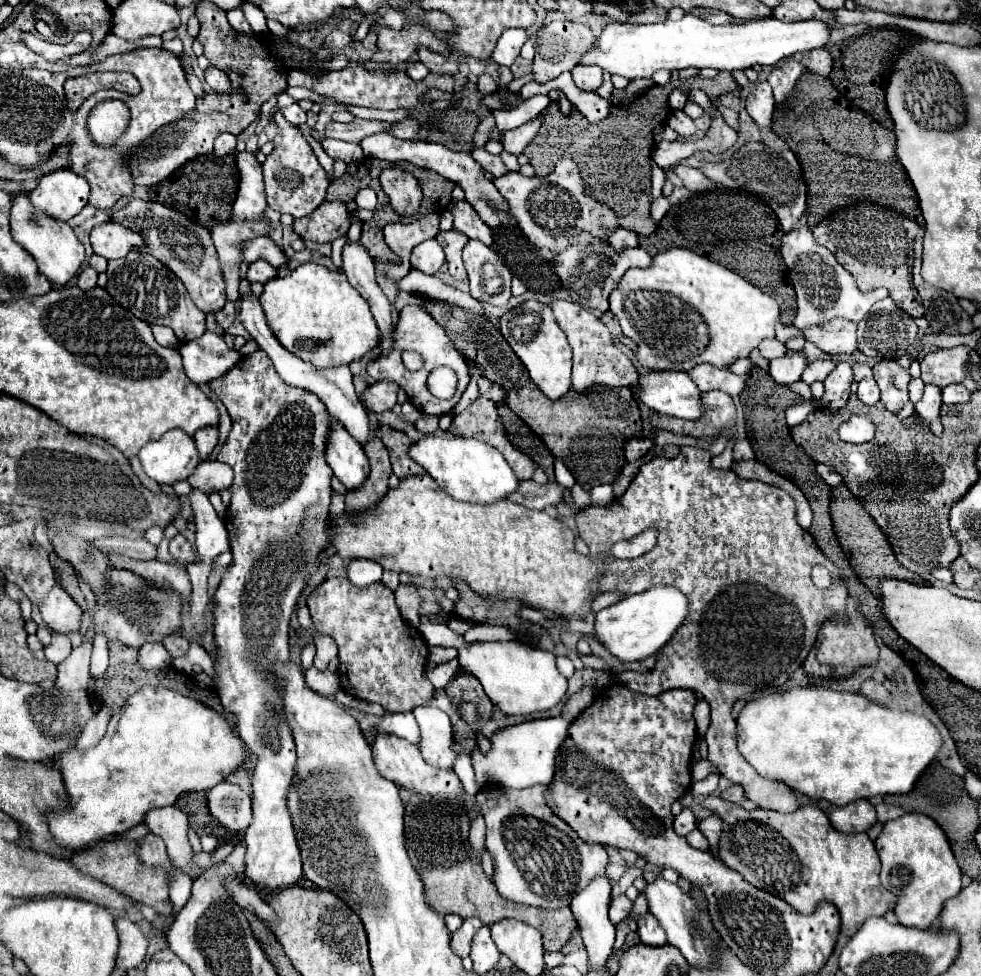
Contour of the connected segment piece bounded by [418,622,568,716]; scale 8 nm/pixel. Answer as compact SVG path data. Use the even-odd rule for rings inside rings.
M422 622L418 630L430 648L442 646L460 650L460 656L458 656L460 667L472 672L480 680L490 702L504 714L530 716L534 712L550 710L556 704L560 704L560 700L568 690L568 680L558 672L556 656L552 652L530 648L516 640L465 644L462 635L458 636L446 624L440 624L440 622Z

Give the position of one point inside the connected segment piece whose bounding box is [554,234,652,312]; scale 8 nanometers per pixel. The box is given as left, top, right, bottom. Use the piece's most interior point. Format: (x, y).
(589, 270)

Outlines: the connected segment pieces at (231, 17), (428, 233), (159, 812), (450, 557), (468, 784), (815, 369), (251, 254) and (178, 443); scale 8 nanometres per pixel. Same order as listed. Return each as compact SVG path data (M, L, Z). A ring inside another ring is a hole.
M234 8L234 10L228 12L228 22L230 22L230 26L232 26L236 32L244 32L246 36L252 36L252 34L254 34L254 30L252 30L250 24L246 22L246 18L244 18L244 14L242 14L240 8Z
M432 212L428 216L412 220L410 224L386 224L384 240L386 240L388 248L396 256L400 256L402 262L406 264L414 246L418 246L420 242L424 242L428 238L436 238L436 234L440 232L438 222L440 222L440 216L436 212Z
M166 806L166 808L156 808L156 810L148 812L144 822L154 834L158 834L166 842L168 856L170 856L174 868L180 868L192 880L200 878L204 868L200 868L194 862L194 852L186 838L188 816L178 806Z
M428 474L410 476L408 480L402 480L398 488L388 490L384 500L380 500L380 504L374 506L370 512L366 512L364 516L362 514L342 516L338 524L332 526L330 532L332 532L332 544L336 546L336 552L344 558L350 558L350 560L368 558L378 562L384 570L408 572L412 576L418 574L422 578L438 578L438 576L460 578L476 594L488 600L516 598L526 606L548 610L556 616L566 616L566 618L568 616L584 618L586 614L592 614L592 602L598 594L598 592L592 592L592 584L594 580L600 578L600 572L604 572L606 556L638 558L650 552L656 544L656 532L650 528L640 536L618 542L616 546L610 548L608 554L582 556L574 548L574 540L576 540L574 532L558 518L552 518L540 510L524 508L510 500L500 500L488 506L454 500Z
M468 753L458 755L453 770L455 770L456 775L459 777L464 790L469 795L476 795L479 788L476 784L475 773L468 755Z
M814 360L806 366L804 374L802 374L802 380L806 384L812 384L812 382L824 382L826 376L834 370L834 362L832 360Z
M268 236L252 238L252 240L244 242L240 248L242 248L242 260L248 264L252 264L256 260L266 260L268 264L278 268L280 264L286 262L286 254Z
M172 430L160 440L148 442L138 452L138 460L152 480L168 486L186 480L200 462L194 438L180 430Z

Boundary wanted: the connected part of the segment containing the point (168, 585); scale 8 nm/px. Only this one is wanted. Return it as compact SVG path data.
M108 552L106 554L108 560L110 560L110 566L116 566L116 568L124 568L124 570L130 570L130 572L136 572L140 578L144 578L148 584L152 584L154 588L160 588L160 590L172 590L176 592L180 598L182 598L182 636L188 638L188 640L196 640L200 642L202 648L206 648L206 652L212 656L212 658L218 658L218 650L216 650L216 644L214 644L214 608L216 608L216 602L210 600L208 602L208 610L204 612L204 624L206 624L206 630L202 634L198 634L194 630L194 622L192 622L192 616L190 616L190 596L192 596L192 584L190 584L190 576L188 576L188 570L178 564L178 562L160 562L160 560L132 560L128 556L122 556L122 554L116 554L116 552Z

